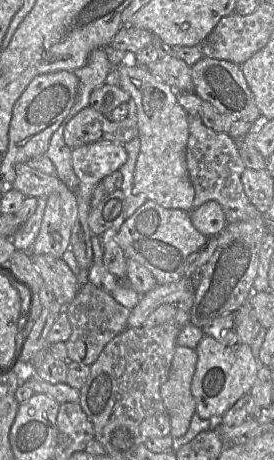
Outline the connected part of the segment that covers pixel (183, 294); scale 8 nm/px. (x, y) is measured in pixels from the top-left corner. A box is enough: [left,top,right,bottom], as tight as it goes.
[128,278,195,328]

